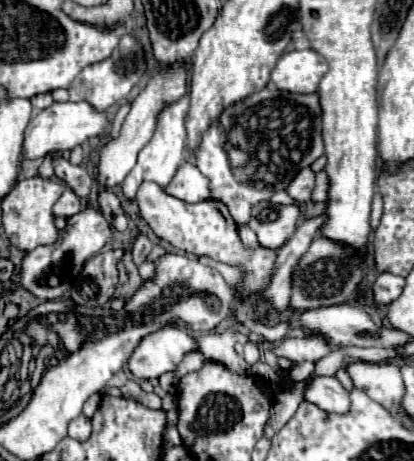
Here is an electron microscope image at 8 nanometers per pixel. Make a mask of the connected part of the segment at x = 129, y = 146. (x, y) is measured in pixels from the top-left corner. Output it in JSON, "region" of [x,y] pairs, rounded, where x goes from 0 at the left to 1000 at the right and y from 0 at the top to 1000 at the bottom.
{"region":[[[401,145],[391,150],[377,167],[367,167],[353,184],[348,197],[338,197],[338,206],[319,219],[319,236],[304,249],[295,280],[285,289],[285,297],[266,302],[256,315],[246,315],[242,323],[242,349],[237,349],[237,380],[232,393],[242,401],[242,410],[275,410],[280,401],[290,401],[300,393],[300,384],[314,375],[314,367],[329,354],[329,336],[333,328],[357,310],[357,302],[367,297],[372,271],[377,271],[377,249],[382,241],[401,228],[415,223],[420,215],[440,210],[449,202],[449,184],[459,176],[459,150],[454,145]]]}

